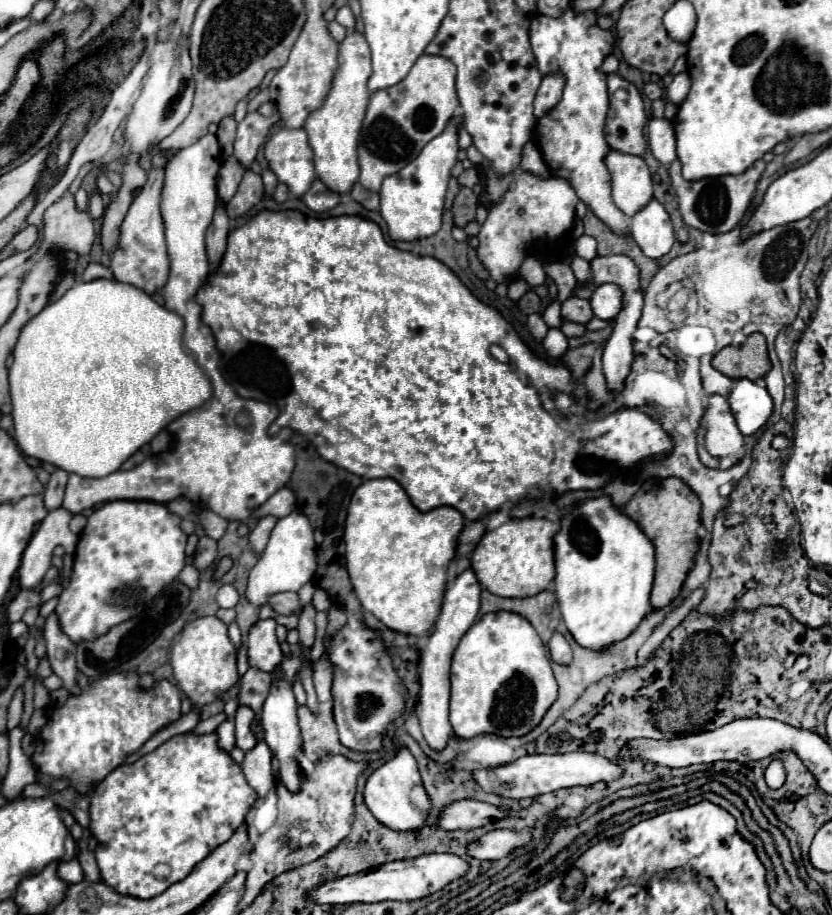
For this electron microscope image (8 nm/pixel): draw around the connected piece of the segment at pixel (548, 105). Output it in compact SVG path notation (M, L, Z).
M547 75L543 77L537 95L535 95L535 119L541 119L543 115L547 115L561 99L563 93L563 79L559 75Z

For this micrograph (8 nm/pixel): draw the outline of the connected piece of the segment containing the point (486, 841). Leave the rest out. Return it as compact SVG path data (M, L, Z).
M495 829L483 835L479 841L471 843L469 855L481 861L497 861L507 857L511 851L525 847L531 841L529 831L507 831L507 829Z

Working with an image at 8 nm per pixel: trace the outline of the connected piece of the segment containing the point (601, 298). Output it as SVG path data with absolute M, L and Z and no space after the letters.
M613 283L599 285L589 301L595 317L605 321L613 321L615 315L621 311L621 291Z

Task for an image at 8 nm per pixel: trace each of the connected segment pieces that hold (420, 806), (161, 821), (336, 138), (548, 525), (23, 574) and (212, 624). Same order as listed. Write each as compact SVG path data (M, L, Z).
M401 749L391 761L381 765L365 783L365 805L375 815L379 823L393 831L419 831L427 825L427 817L433 809L431 797L427 795L423 781L419 777L417 763L407 749Z
M215 733L171 737L139 761L113 769L91 795L89 829L97 839L95 857L103 883L127 897L151 899L161 895L167 887L185 879L215 847L223 845L243 825L255 801L257 791L247 785L241 765L219 749Z
M349 33L343 43L339 43L339 69L333 79L333 87L321 109L313 111L305 121L305 131L309 135L309 147L315 153L317 177L333 193L345 195L353 189L359 179L357 165L357 141L365 109L369 103L367 79L371 77L371 53L367 41L359 33Z
M513 519L487 531L471 557L471 567L481 587L499 597L533 597L545 591L555 579L553 537L557 533L559 523L549 519Z
M59 507L59 511L51 511L41 521L39 529L31 537L27 549L23 551L23 559L21 559L21 567L19 567L21 589L31 591L41 585L41 581L45 579L45 575L51 567L53 549L57 545L63 545L65 551L75 551L75 543L79 537L69 531L71 517L73 517L73 513L63 511Z
M199 617L183 627L171 647L171 667L179 689L195 705L211 703L229 693L237 681L237 649L227 635L227 625L217 617Z

